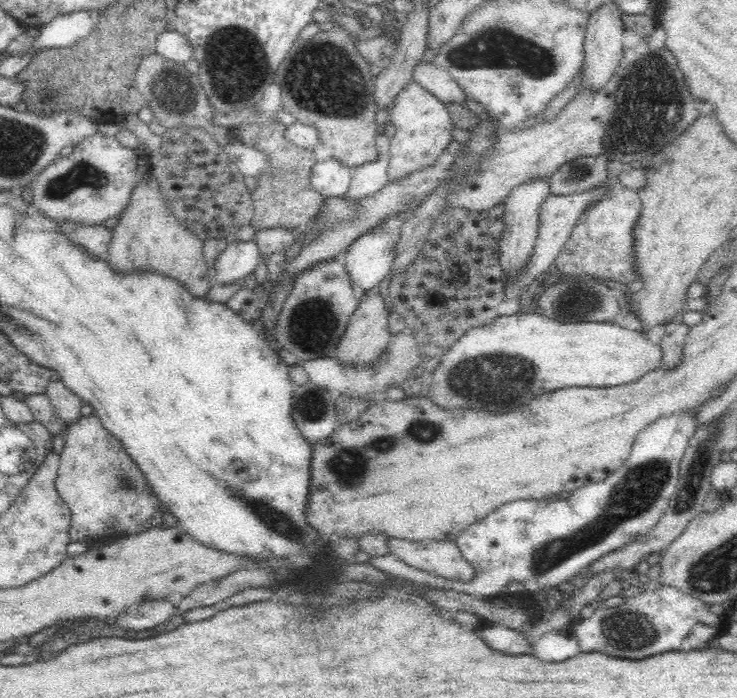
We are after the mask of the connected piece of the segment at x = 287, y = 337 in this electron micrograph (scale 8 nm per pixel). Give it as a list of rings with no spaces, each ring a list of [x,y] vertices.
[[[336,259],[323,260],[295,276],[287,300],[282,305],[278,320],[275,322],[275,339],[282,348],[298,357],[300,362],[333,355],[348,326],[349,318],[357,307],[352,285],[346,265],[343,266]]]

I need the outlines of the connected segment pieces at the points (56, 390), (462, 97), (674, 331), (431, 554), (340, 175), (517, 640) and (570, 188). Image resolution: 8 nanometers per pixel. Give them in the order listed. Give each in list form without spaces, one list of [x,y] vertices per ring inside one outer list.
[[[56,371],[50,378],[45,393],[48,395],[56,415],[66,426],[78,422],[82,418],[82,406],[84,404],[82,398],[79,398],[64,386],[60,375]]]
[[[433,62],[416,63],[413,66],[411,80],[416,81],[443,103],[464,105],[467,99],[466,93],[450,74]]]
[[[673,320],[664,326],[664,337],[660,340],[660,349],[662,349],[663,370],[674,370],[684,354],[684,346],[689,326],[680,321]]]
[[[388,537],[387,547],[395,558],[418,570],[453,581],[469,581],[474,578],[473,566],[462,556],[455,541],[410,542],[402,538]]]
[[[330,157],[312,167],[310,180],[313,189],[321,195],[342,197],[348,192],[354,177],[350,168]]]
[[[494,625],[490,628],[484,628],[480,632],[481,638],[492,650],[511,654],[512,656],[520,654],[534,654],[534,648],[526,640],[524,632],[512,631],[512,629],[503,625]]]
[[[604,155],[577,156],[563,164],[550,178],[550,193],[556,196],[581,193],[607,182],[607,163]]]

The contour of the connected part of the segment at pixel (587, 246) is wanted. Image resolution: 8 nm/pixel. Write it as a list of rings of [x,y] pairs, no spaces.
[[[619,180],[608,181],[607,186],[609,186],[609,193],[606,193],[601,199],[592,203],[580,214],[567,240],[566,249],[559,254],[554,263],[556,268],[566,277],[573,275],[590,275],[591,277],[602,280],[614,280],[616,282],[636,286],[641,280],[640,275],[635,271],[633,226],[641,211],[642,203],[637,191],[627,189]]]

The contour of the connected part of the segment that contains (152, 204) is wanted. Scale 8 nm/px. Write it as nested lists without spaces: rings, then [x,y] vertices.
[[[142,177],[131,192],[130,202],[119,214],[119,222],[113,228],[112,240],[107,252],[107,263],[114,271],[154,271],[184,284],[194,297],[204,297],[213,286],[209,266],[203,257],[202,239],[182,226],[172,215],[170,207],[160,193],[158,179]]]

